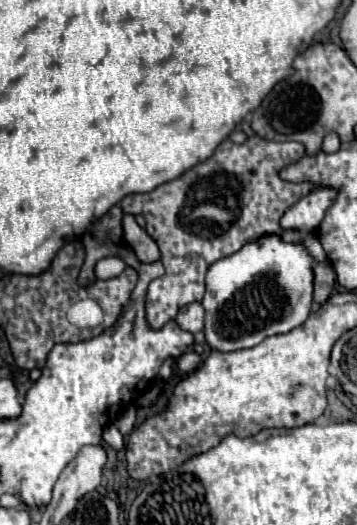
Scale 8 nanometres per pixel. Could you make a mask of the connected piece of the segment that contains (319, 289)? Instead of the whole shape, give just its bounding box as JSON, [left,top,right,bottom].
[314,263,336,303]

